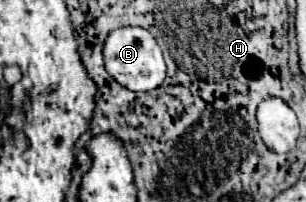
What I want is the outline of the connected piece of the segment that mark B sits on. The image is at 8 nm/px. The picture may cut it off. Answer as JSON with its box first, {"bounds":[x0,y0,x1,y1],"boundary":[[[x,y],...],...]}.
{"bounds":[104,27,166,91],"boundary":[[[120,27],[108,33],[104,43],[104,65],[106,71],[124,87],[130,91],[150,91],[162,85],[166,77],[166,65],[162,51],[158,49],[158,43],[146,29],[142,27]]]}

